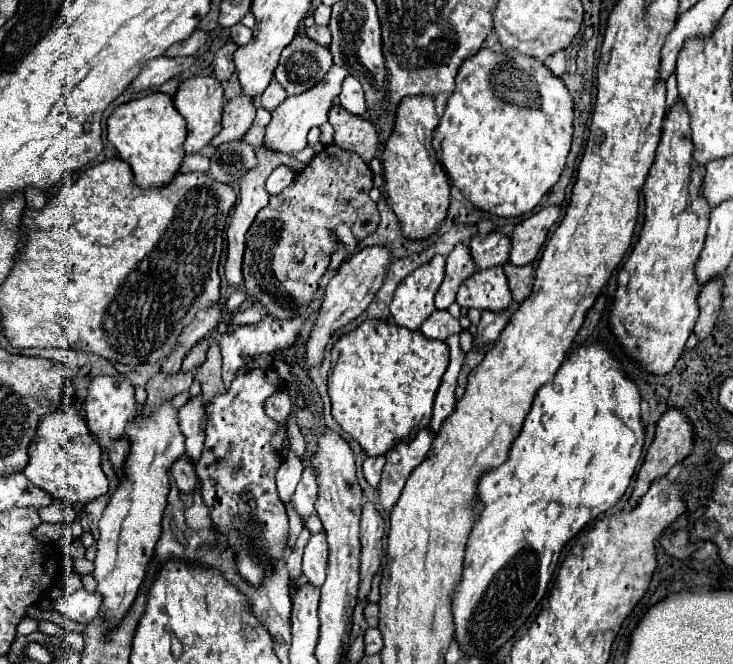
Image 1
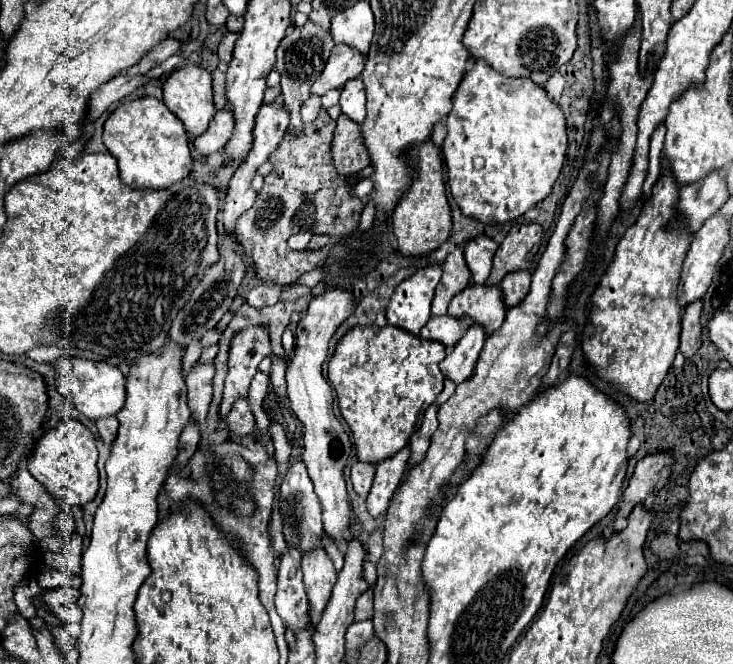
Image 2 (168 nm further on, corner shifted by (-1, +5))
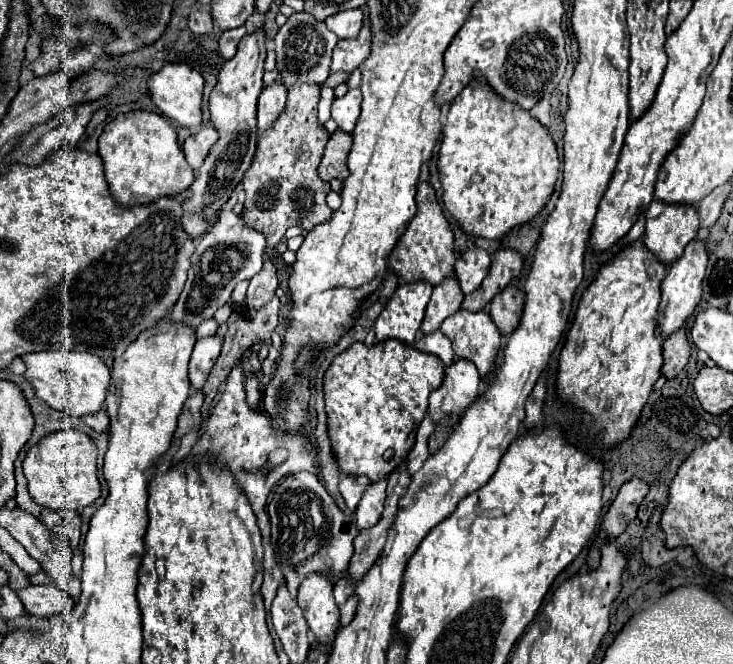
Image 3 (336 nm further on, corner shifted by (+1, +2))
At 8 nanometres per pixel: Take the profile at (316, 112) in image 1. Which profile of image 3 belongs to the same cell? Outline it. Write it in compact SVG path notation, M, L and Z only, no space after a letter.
M363 8L365 22L361 26L361 34L353 40L339 40L335 50L333 50L333 64L331 72L343 70L343 72L353 72L367 56L371 50L371 22L369 22L369 10Z

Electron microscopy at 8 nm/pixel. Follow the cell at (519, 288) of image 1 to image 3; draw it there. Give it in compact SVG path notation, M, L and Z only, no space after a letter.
M509 284L501 294L497 294L489 304L489 316L499 328L501 336L507 336L515 330L521 320L521 310L525 302L525 292Z

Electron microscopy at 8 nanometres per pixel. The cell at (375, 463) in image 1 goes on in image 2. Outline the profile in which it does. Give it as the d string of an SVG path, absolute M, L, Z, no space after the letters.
M359 461L351 467L351 483L353 483L355 491L363 497L371 489L371 483L373 483L373 477L375 477L375 467L377 467L375 463L363 463L363 461Z

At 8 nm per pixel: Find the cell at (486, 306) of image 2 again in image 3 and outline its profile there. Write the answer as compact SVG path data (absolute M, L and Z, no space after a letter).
M461 308L457 314L449 316L439 330L451 340L455 358L471 360L485 380L501 348L501 334L491 316L487 312L467 312Z

